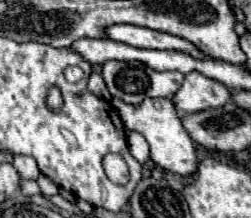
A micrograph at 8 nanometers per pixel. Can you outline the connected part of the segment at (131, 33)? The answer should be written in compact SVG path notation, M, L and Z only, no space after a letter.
M118 23L118 25L110 25L108 29L104 29L104 33L108 37L112 37L114 41L120 41L120 43L126 43L132 47L140 47L140 49L176 49L176 51L184 51L198 59L206 57L190 41L186 41L182 37L146 29L146 27L138 27L138 25Z

